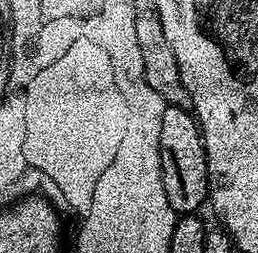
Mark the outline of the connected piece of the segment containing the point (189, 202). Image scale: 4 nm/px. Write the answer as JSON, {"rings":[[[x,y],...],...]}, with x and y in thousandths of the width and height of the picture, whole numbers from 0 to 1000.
{"rings":[[[640,415],[628,490],[612,522],[628,727],[643,743],[643,791],[686,850],[744,854],[775,810],[806,798],[806,636],[791,597],[791,534],[748,439],[705,419]]]}

